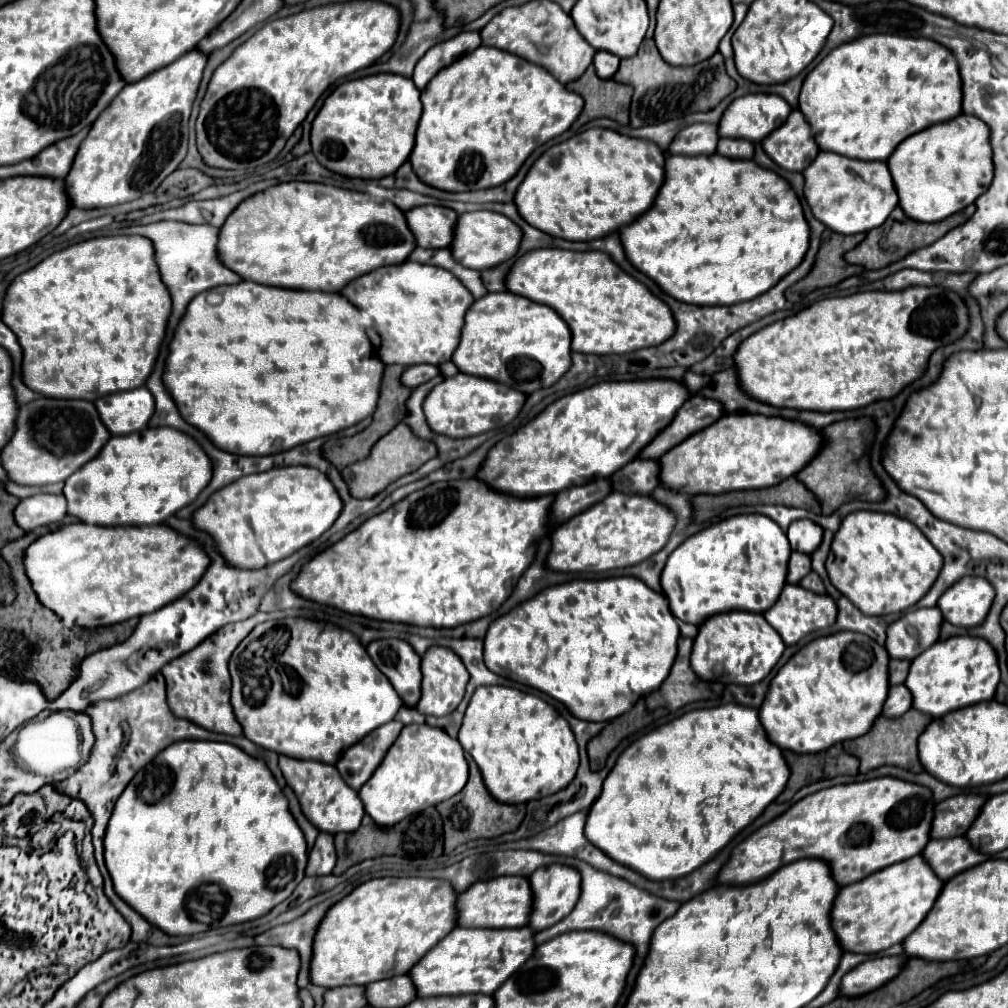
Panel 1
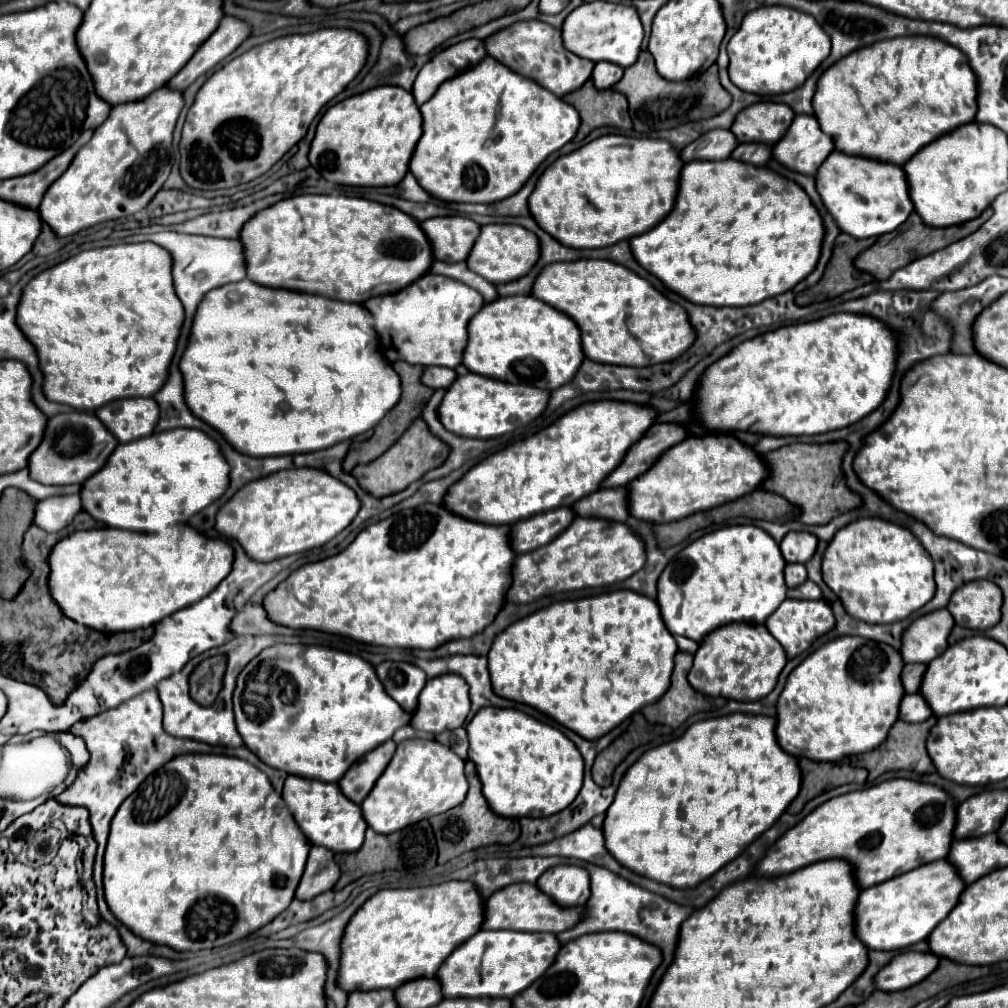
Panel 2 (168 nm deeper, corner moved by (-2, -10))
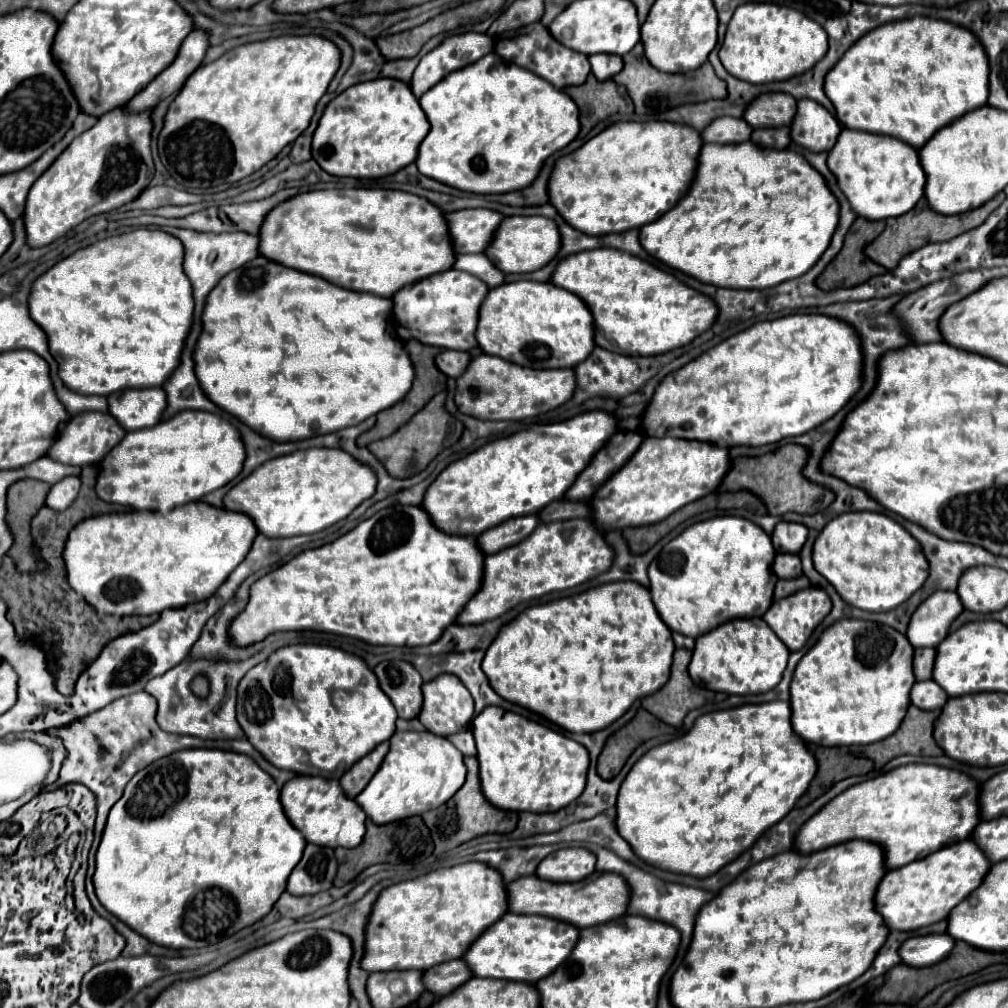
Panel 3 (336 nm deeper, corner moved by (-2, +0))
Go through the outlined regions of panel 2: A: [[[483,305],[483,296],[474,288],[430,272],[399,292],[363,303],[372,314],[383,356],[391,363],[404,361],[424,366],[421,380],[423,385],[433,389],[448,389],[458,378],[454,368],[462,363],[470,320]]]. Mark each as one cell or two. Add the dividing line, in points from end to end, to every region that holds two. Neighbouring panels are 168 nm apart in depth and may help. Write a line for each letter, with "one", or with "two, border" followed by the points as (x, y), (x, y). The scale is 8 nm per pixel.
A: two, border (424, 367), (428, 365), (442, 365), (453, 369)

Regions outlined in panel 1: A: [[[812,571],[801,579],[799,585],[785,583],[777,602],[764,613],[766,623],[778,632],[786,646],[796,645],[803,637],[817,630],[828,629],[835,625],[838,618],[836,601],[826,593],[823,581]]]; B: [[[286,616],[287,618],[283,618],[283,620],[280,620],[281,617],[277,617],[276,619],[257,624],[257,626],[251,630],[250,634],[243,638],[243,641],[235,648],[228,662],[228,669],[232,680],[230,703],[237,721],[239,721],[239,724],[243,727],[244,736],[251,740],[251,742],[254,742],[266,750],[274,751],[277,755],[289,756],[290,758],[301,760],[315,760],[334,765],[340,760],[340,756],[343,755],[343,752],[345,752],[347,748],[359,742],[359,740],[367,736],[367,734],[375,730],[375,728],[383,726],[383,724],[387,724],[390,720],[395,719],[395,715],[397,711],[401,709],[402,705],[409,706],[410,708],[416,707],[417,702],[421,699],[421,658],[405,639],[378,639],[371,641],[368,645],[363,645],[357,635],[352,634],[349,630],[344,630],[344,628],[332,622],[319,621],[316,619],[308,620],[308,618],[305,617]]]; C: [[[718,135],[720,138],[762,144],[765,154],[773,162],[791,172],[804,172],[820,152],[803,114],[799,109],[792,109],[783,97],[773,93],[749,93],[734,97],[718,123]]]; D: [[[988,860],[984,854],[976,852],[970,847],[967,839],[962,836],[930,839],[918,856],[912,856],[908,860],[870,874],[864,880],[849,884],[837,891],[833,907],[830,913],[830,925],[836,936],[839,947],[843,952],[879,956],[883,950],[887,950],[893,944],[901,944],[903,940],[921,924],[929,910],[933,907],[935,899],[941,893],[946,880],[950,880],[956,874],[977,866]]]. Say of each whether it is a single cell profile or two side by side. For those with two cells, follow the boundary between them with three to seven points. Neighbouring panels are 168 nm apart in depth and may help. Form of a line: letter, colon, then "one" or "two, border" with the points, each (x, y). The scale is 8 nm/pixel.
A: two, border (799, 585), (816, 593), (826, 593)
B: two, border (366, 645), (365, 648), (368, 656), (389, 681), (403, 704)
C: two, border (792, 109), (788, 113), (787, 119), (771, 131), (760, 143)
D: two, border (920, 855), (932, 871), (944, 882)

